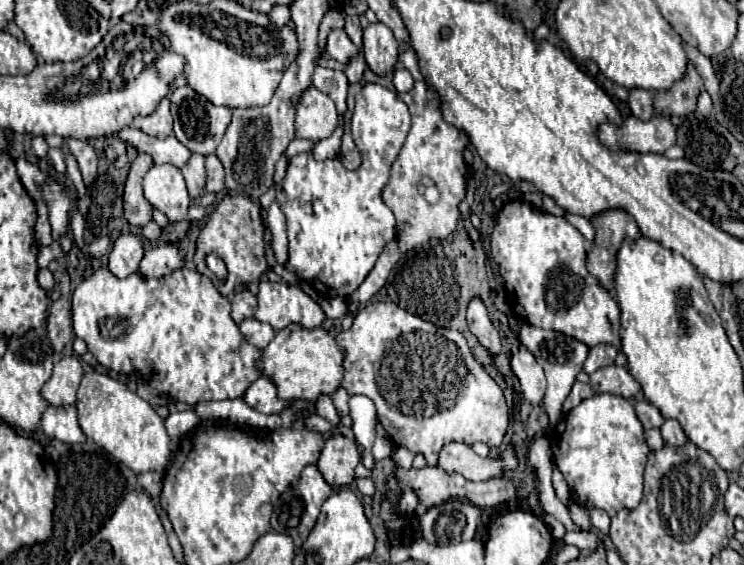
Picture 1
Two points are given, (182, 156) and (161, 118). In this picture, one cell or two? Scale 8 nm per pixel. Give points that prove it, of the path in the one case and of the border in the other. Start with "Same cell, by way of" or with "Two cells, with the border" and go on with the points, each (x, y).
Two cells, with the border (132, 125), (135, 128), (138, 128), (139, 130), (145, 132), (145, 134), (149, 134), (149, 136), (154, 136), (155, 138), (163, 139), (174, 135)

